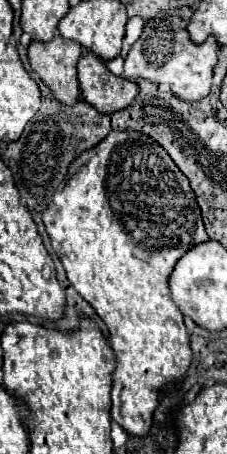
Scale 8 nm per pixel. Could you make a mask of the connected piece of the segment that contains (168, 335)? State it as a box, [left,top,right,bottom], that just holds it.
[43,132,209,438]

